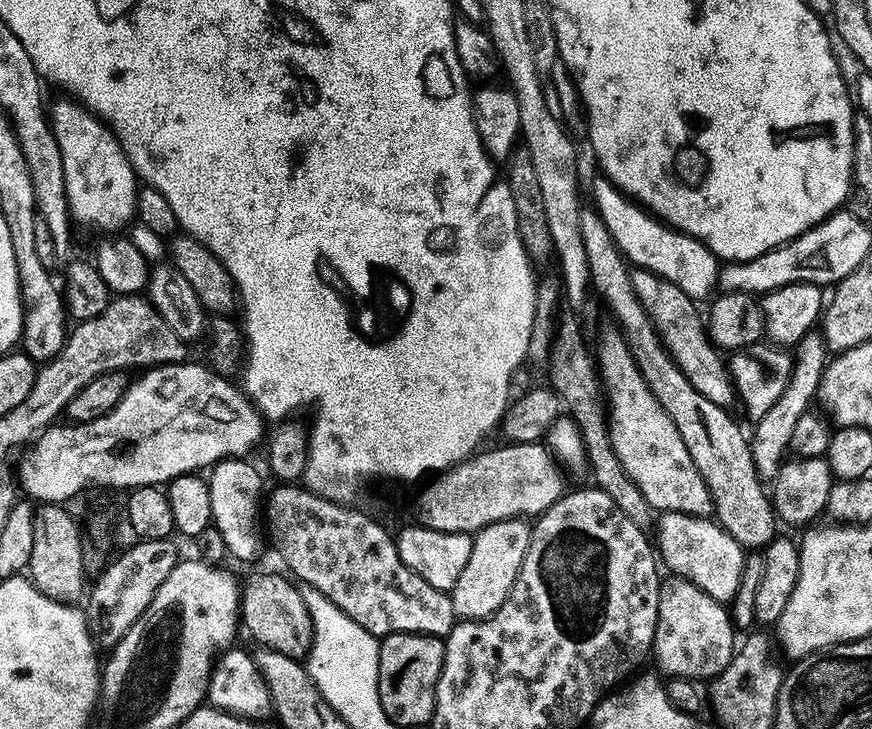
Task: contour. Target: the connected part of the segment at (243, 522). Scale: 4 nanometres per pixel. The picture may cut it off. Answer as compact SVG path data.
M224 459L213 467L208 480L215 529L219 530L229 552L242 562L248 562L257 556L260 538L264 536L262 476L248 462L250 461L245 459Z

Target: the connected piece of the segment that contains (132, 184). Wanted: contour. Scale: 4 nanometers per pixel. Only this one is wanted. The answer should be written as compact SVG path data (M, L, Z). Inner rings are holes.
M63 98L50 108L50 121L53 134L61 148L62 162L65 163L65 186L68 195L71 218L77 225L88 224L104 232L102 234L120 234L136 213L138 177L132 169L124 147L116 133L100 117L89 112L83 104L72 98Z

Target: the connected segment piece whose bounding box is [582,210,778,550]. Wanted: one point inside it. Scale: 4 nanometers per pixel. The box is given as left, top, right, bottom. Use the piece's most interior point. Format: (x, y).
(724, 457)

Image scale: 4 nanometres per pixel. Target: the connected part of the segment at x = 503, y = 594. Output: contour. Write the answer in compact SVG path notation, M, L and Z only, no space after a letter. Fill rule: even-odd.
M527 519L498 522L489 528L475 533L472 542L472 553L458 586L454 586L451 598L454 602L454 614L457 621L488 620L512 596L518 582L518 574L526 562L534 528Z

